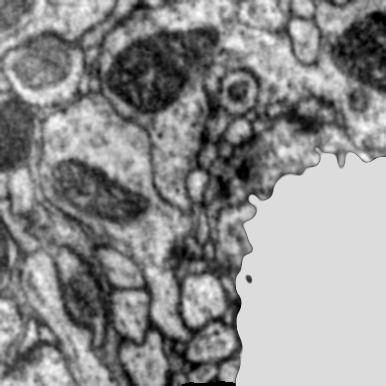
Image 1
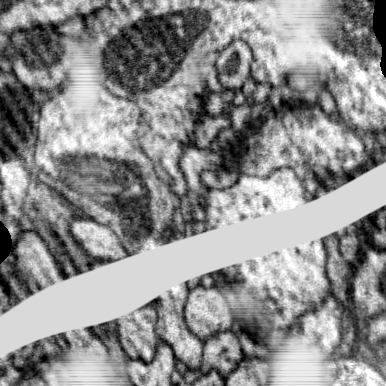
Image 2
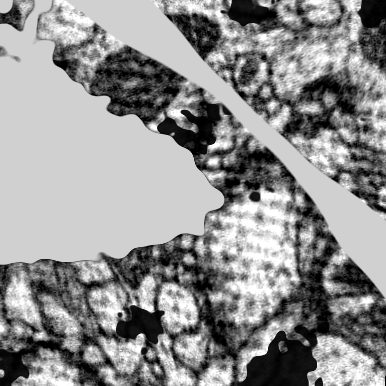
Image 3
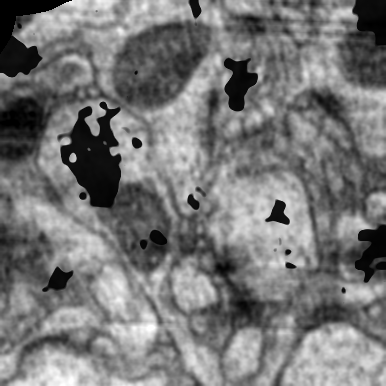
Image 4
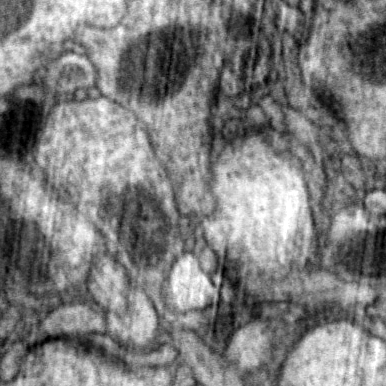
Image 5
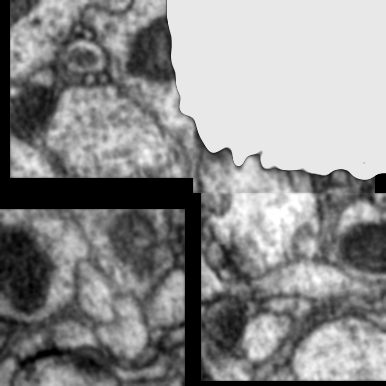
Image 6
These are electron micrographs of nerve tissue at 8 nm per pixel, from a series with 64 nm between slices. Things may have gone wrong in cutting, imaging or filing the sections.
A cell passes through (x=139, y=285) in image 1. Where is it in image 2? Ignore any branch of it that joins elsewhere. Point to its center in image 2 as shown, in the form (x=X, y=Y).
(x=92, y=236)

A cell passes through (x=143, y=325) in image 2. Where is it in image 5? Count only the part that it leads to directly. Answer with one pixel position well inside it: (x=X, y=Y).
(x=107, y=282)

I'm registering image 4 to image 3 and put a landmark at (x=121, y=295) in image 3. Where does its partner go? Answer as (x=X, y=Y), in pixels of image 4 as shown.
(x=133, y=284)

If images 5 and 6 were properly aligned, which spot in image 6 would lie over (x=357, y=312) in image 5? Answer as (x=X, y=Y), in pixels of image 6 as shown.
(x=365, y=307)

